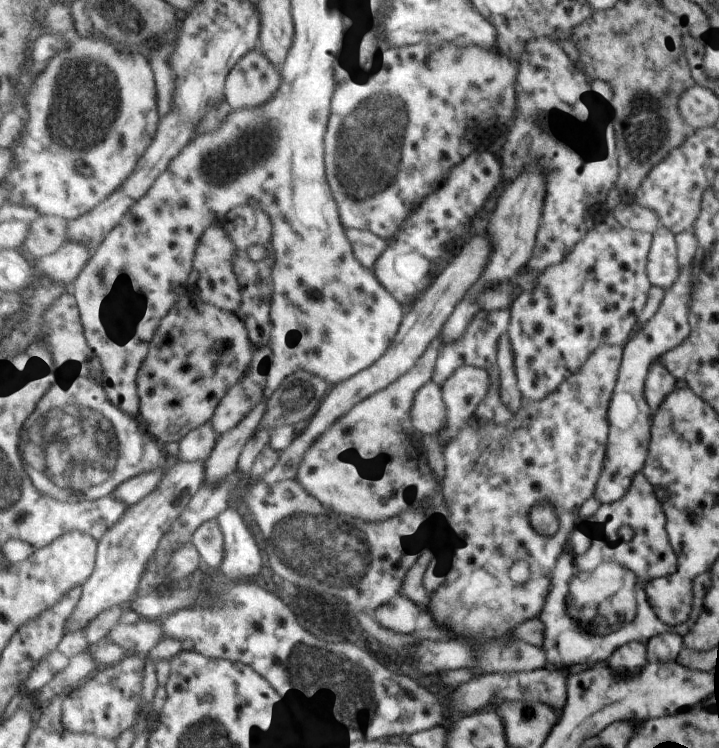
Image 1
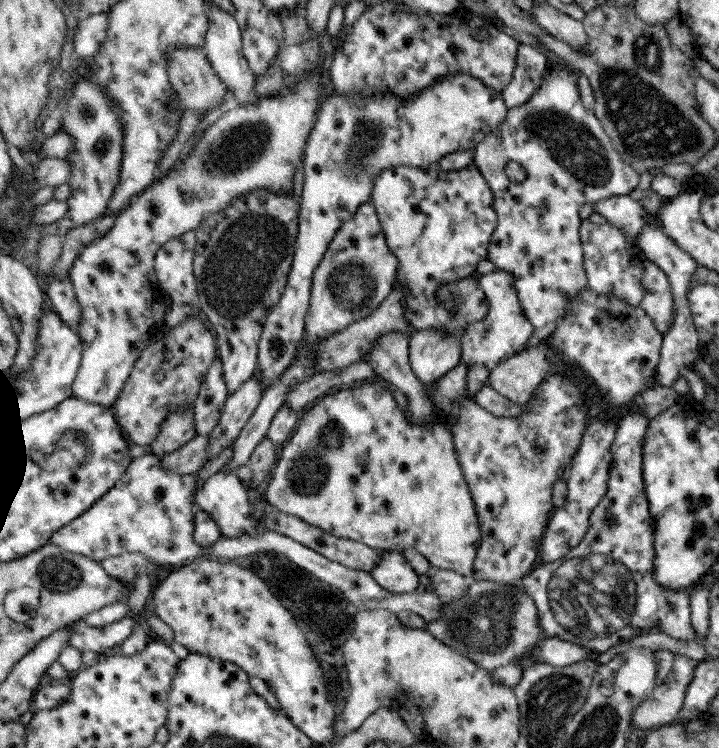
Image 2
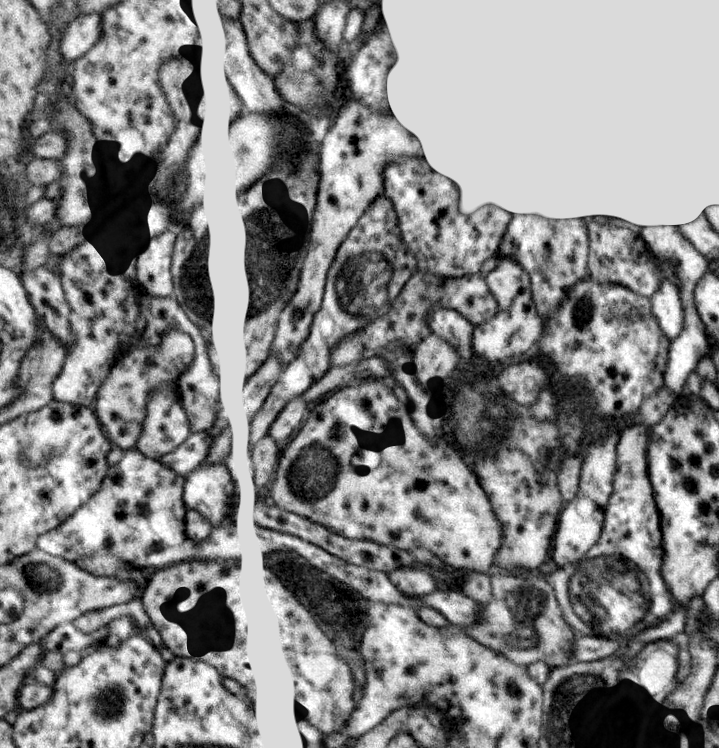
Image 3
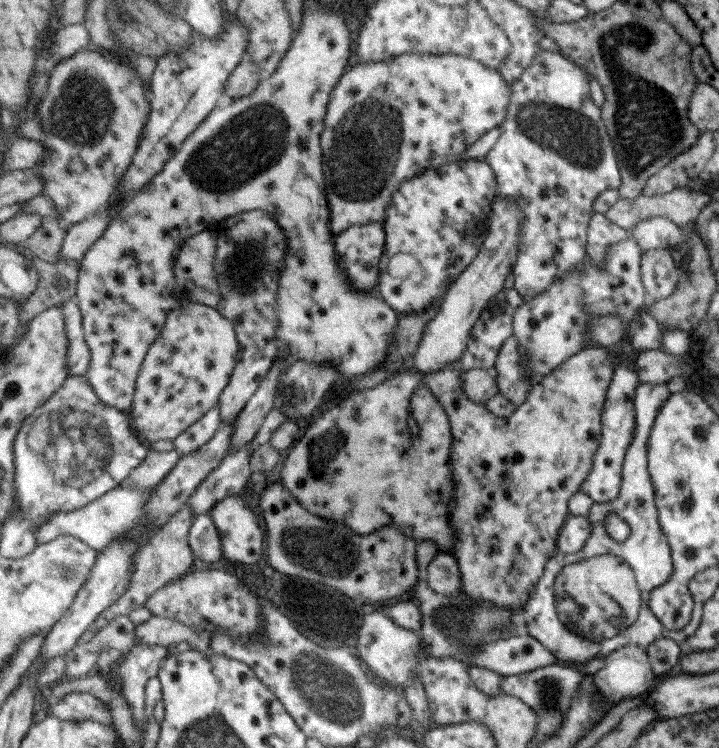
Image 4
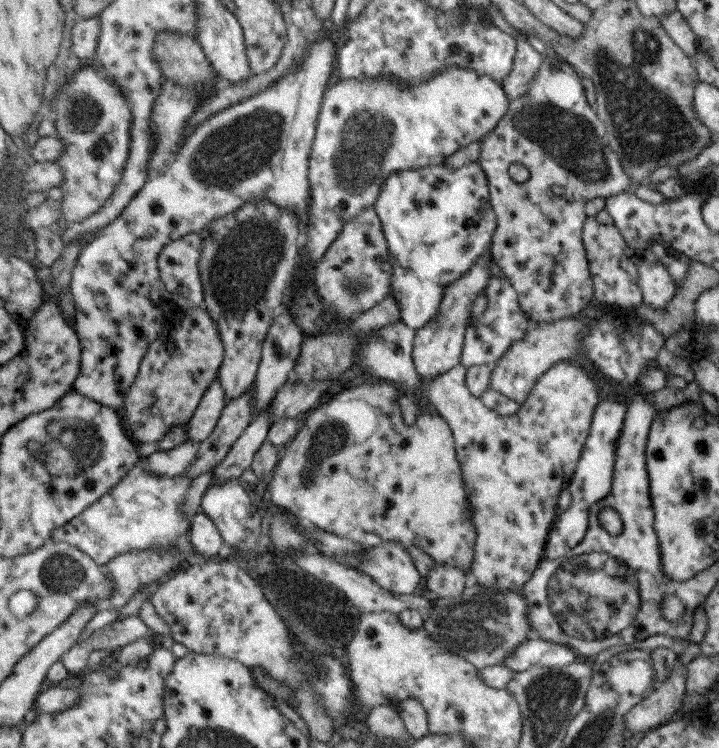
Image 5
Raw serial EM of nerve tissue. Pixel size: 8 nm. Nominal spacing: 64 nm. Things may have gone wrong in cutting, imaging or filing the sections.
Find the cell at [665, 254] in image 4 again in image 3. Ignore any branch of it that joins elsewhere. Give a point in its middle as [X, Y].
[669, 311]

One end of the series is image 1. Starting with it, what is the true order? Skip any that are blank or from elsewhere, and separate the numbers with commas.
1, 4, 5, 2, 3

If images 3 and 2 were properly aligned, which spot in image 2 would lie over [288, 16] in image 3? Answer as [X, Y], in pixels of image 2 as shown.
[276, 18]

